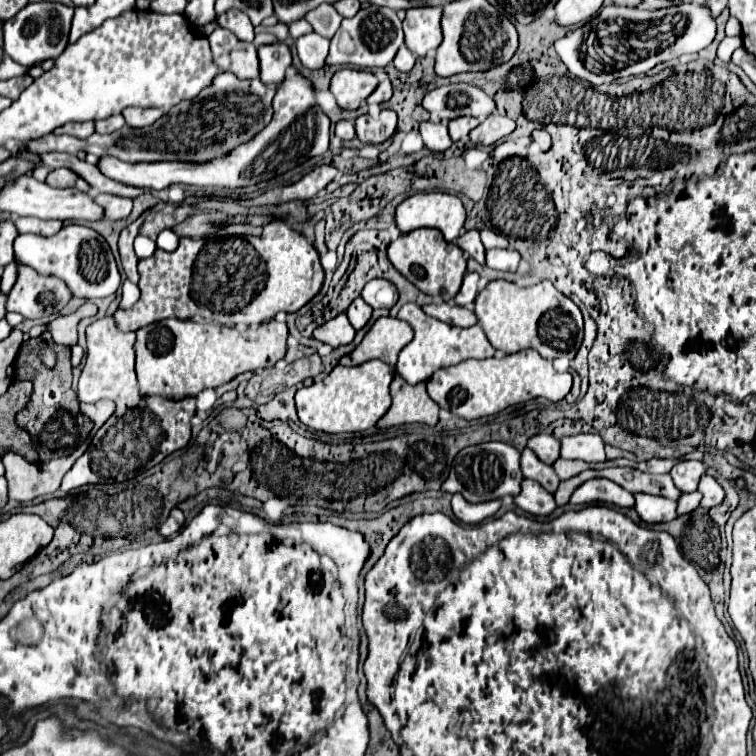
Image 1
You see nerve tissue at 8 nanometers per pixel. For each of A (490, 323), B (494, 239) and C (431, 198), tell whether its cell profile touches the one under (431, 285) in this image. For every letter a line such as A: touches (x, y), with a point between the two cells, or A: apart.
A: apart
B: apart
C: touches (431, 228)

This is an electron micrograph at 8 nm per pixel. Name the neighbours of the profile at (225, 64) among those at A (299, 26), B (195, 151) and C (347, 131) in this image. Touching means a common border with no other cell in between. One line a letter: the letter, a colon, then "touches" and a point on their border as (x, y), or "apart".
A: apart
B: touches (237, 75)
C: apart

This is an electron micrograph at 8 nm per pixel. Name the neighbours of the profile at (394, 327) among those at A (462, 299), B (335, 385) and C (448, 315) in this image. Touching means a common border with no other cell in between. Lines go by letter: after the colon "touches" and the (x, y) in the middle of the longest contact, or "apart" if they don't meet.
A: apart
B: touches (376, 359)
C: apart

